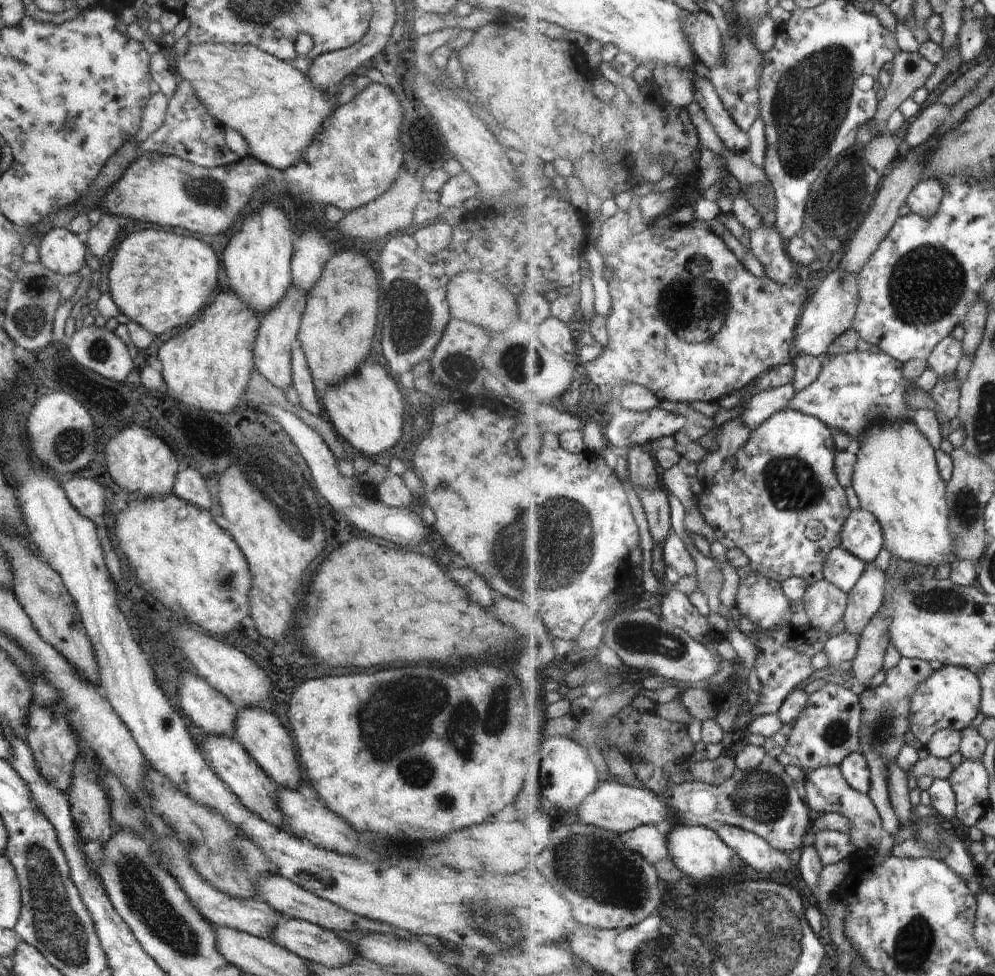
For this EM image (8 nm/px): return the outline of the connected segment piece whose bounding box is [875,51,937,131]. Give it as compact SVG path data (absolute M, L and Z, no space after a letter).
M900 52L893 62L892 82L886 98L881 102L875 124L880 131L886 131L888 120L896 110L901 109L920 89L928 84L936 72L936 64L928 61L920 52Z

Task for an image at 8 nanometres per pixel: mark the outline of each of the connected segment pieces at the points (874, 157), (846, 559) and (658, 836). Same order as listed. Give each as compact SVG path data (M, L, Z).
M891 133L875 137L865 148L866 159L885 178L900 154L898 142Z
M837 547L827 561L825 579L850 594L859 586L869 564L845 547Z
M644 824L640 828L627 832L624 842L627 842L633 851L644 855L648 862L656 865L666 858L671 858L668 834L670 832L666 827L656 824Z

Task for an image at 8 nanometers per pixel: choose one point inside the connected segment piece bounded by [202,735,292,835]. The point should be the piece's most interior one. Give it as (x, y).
(232, 764)

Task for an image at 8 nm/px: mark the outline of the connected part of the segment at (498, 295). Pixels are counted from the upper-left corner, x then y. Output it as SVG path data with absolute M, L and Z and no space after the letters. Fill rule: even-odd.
M480 270L461 271L451 278L446 285L446 296L452 317L480 326L490 335L504 331L518 320L517 305L512 290L508 292L498 280L490 278Z

